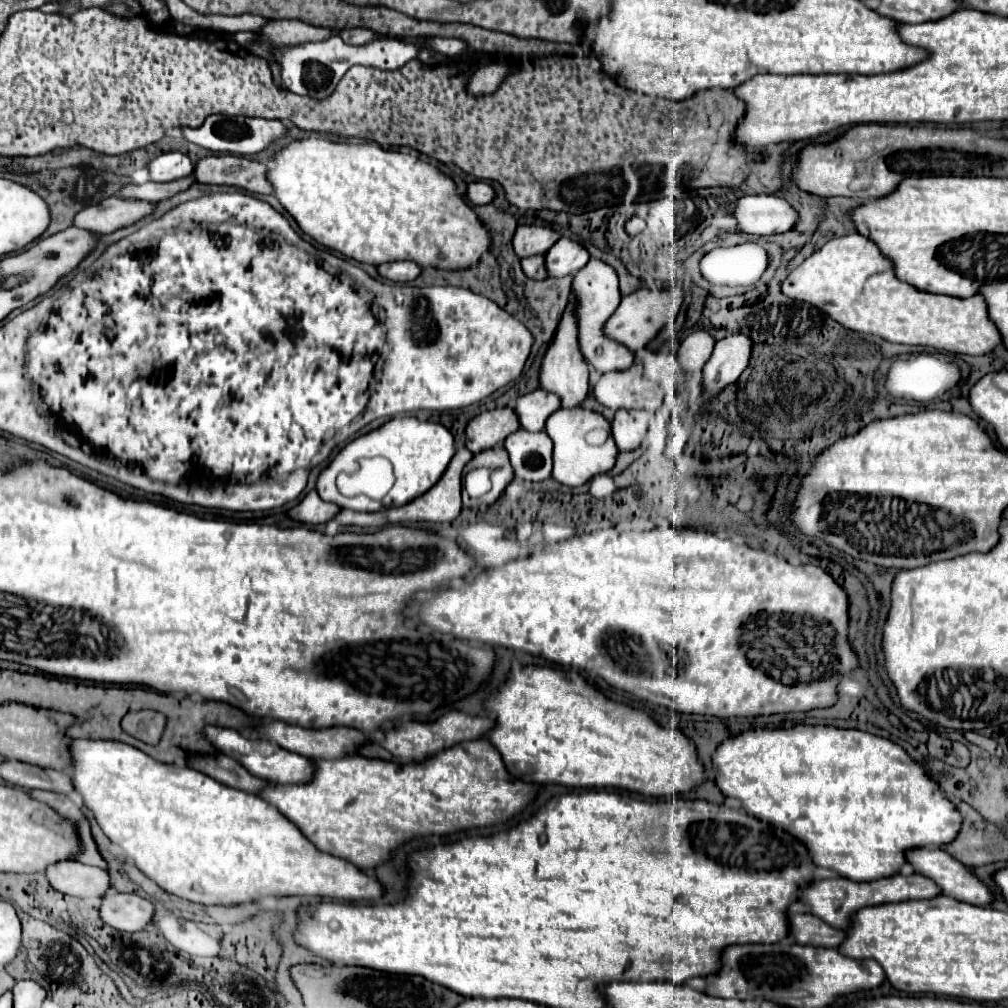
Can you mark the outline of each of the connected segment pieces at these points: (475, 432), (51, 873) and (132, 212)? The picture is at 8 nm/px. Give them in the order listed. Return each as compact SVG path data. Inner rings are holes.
M511 407L483 411L467 423L465 447L477 455L505 441L507 435L519 429L519 421Z
M71 859L47 865L45 877L55 891L91 901L101 897L109 887L109 875L105 869L89 867Z
M107 197L97 205L81 209L73 217L73 225L91 233L111 233L149 215L151 209L153 203L147 201L123 201L117 197Z

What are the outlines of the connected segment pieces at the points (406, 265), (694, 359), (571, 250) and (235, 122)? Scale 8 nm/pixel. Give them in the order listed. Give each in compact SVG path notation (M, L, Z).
M391 261L391 263L379 265L379 273L385 279L397 281L397 283L407 283L407 281L413 281L415 277L419 277L421 265L417 265L415 261Z
M691 333L681 345L679 345L679 351L677 351L677 363L681 365L681 375L691 375L695 371L699 371L705 361L711 357L711 351L713 351L713 345L715 345L715 339L711 339L709 333Z
M559 239L545 255L547 277L567 277L577 273L589 261L589 253L585 247L571 239Z
M209 115L201 127L181 127L183 137L189 143L195 143L205 149L213 149L219 153L233 153L233 155L251 155L259 153L261 149L273 145L285 131L285 123L281 121L267 121L267 119L251 119L251 117L231 117L231 115Z

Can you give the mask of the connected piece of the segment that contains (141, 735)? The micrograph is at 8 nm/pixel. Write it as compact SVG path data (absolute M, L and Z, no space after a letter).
M149 709L131 711L123 717L123 731L149 745L159 743L163 729L165 729L165 715L157 711Z

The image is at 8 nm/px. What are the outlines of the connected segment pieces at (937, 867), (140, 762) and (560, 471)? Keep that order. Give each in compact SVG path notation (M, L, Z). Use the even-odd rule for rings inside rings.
M939 847L909 849L905 859L915 873L931 877L931 881L935 881L941 893L947 897L973 905L987 905L991 901L991 891L979 879L975 879L967 867Z
M69 739L73 765L69 777L83 805L93 813L103 833L121 847L139 871L161 889L177 897L205 905L233 905L255 901L261 895L305 895L331 899L375 899L383 895L381 885L351 863L319 853L301 833L279 817L271 805L253 793L227 787L195 769L155 761L143 751L121 741Z
M583 407L565 409L565 411L559 409L553 415L549 415L545 431L547 431L547 435L553 441L553 473L551 473L551 477L555 481L559 481L561 485L581 487L593 475L607 473L615 465L617 449L615 449L615 441L611 437L611 427L601 415L597 415L593 411L587 411ZM595 431L603 431L607 435L603 443L593 443L591 441L591 435Z

